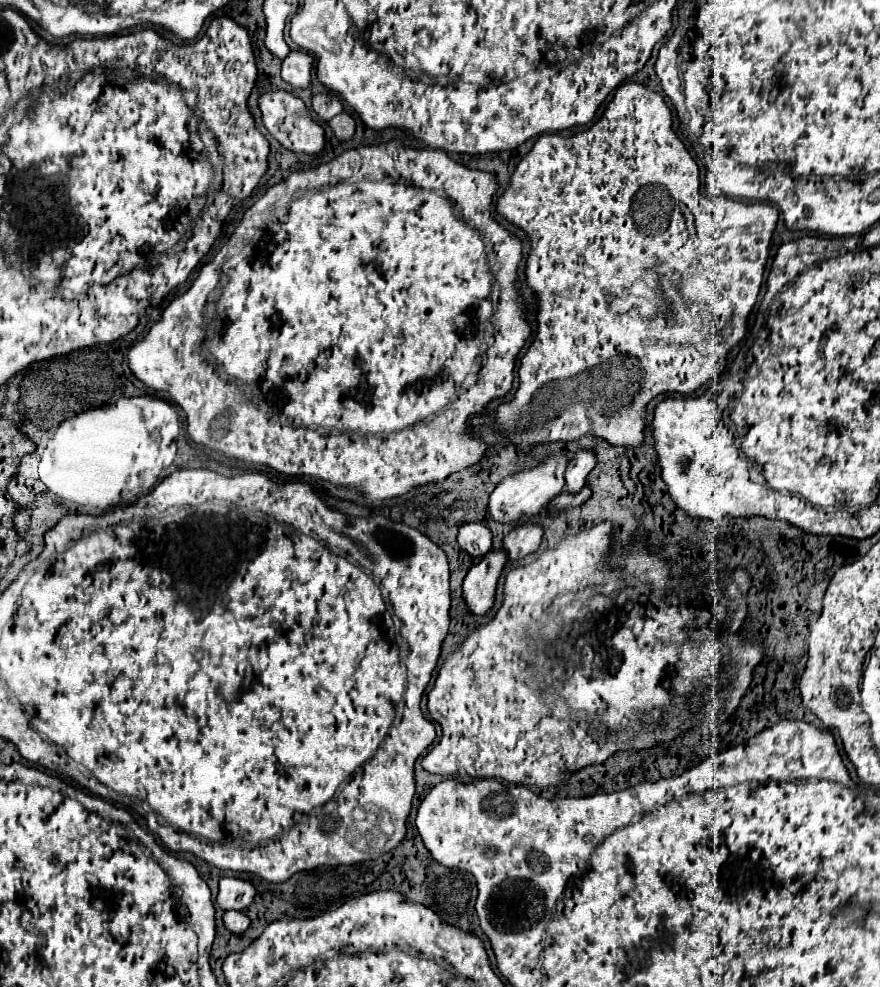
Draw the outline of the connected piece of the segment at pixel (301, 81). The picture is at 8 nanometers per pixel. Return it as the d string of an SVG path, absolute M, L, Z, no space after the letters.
M290 51L290 55L282 61L282 79L292 87L308 87L312 75L314 57L304 51Z

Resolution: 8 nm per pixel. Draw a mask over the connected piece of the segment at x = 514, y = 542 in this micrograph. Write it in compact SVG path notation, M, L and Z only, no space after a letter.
M522 525L504 537L504 549L508 553L508 561L518 561L534 551L538 551L542 543L542 527L538 525Z

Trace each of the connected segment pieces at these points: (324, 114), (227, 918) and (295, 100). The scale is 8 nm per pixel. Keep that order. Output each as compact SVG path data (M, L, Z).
M318 93L312 97L312 109L322 121L330 121L342 111L342 103L334 93Z
M226 911L222 919L224 919L226 929L232 931L232 933L244 933L250 925L250 919L240 911Z
M274 91L260 97L260 111L262 111L262 123L270 131L274 139L278 139L288 151L294 153L320 153L326 145L324 129L312 119L310 111L306 109L304 101L300 97L294 97L288 91Z

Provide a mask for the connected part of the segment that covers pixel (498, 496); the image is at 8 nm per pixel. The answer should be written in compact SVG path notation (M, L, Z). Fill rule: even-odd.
M556 453L548 457L542 465L530 469L530 471L520 471L512 477L506 477L490 495L488 501L488 511L490 517L496 523L514 523L532 515L538 515L556 495L564 491L564 469L566 469L566 457L562 453Z

